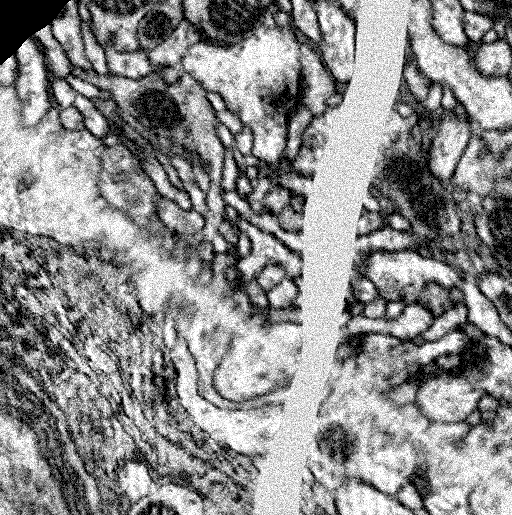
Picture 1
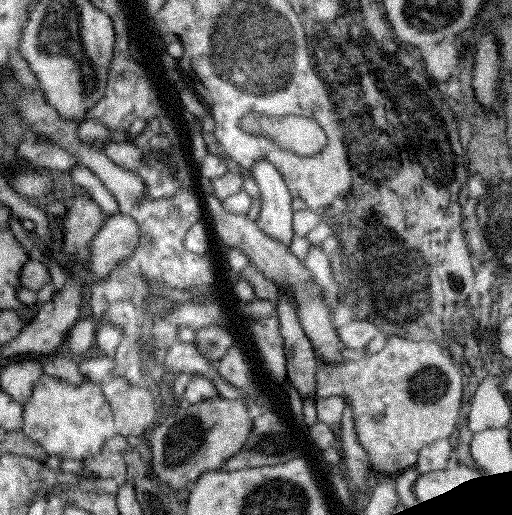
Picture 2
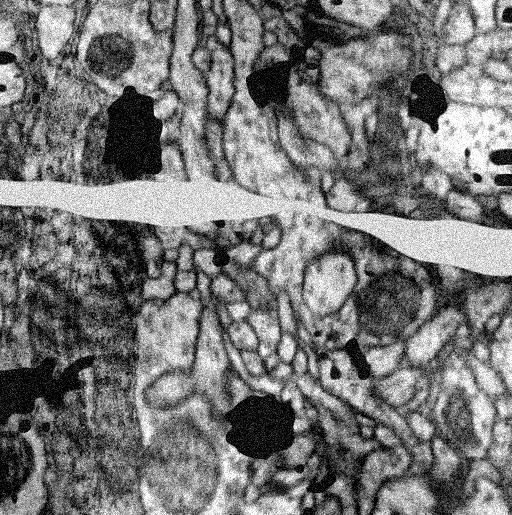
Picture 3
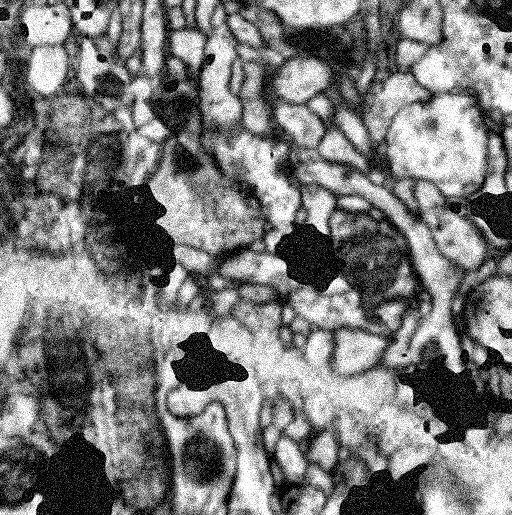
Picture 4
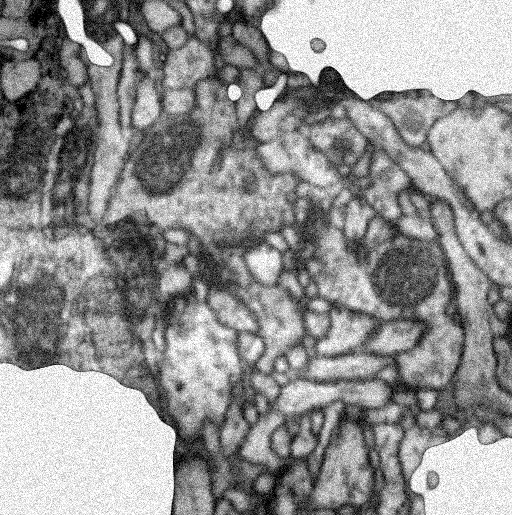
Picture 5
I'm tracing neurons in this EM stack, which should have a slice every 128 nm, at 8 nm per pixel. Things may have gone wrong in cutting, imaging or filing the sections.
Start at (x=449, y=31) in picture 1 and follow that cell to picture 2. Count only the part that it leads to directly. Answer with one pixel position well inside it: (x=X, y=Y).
(x=73, y=422)

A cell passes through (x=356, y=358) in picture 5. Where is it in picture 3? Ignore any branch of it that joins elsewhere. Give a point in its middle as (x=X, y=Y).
(x=398, y=389)

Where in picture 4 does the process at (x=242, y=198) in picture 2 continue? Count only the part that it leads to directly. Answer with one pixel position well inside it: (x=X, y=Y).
(x=223, y=302)

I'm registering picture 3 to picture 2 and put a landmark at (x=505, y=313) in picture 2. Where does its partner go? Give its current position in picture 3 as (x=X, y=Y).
(x=26, y=108)

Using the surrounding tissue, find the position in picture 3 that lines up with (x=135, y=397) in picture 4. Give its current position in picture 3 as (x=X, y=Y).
(x=110, y=391)

